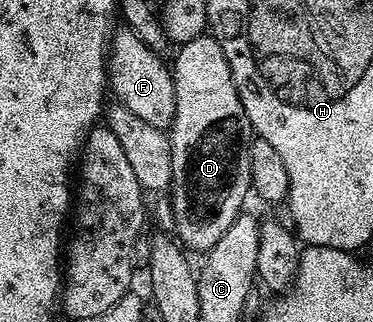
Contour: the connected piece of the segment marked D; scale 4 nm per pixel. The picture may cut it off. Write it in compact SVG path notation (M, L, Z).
M202 34L193 41L176 49L177 57L171 60L173 85L175 86L175 114L168 129L171 146L171 187L168 189L174 210L174 233L186 249L194 248L204 254L227 234L227 226L242 215L245 199L251 196L251 166L249 165L249 142L251 129L249 119L239 102L239 94L231 78L231 66L211 34Z

